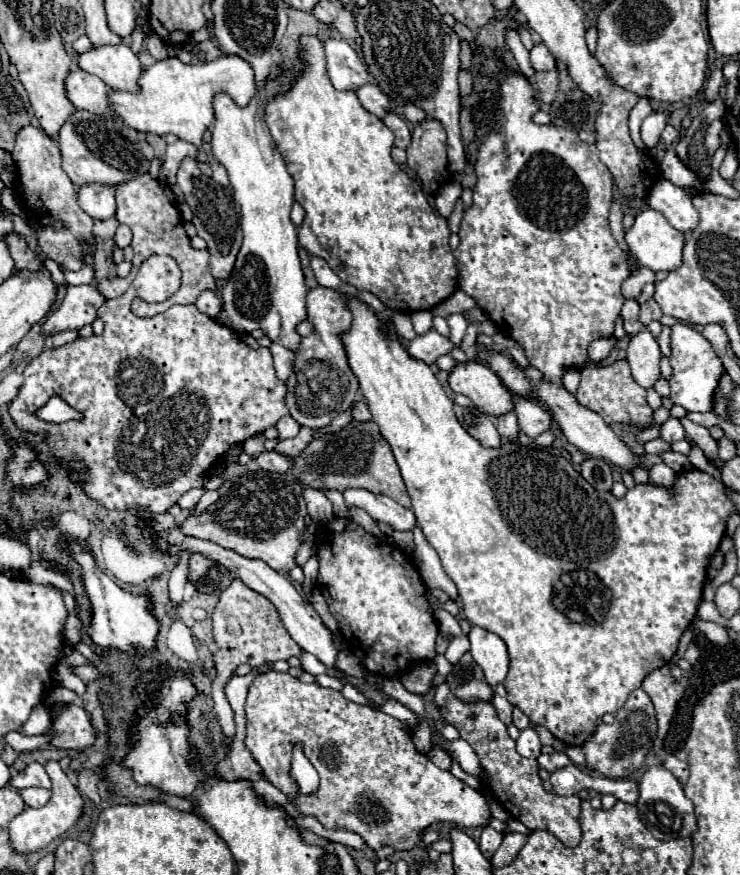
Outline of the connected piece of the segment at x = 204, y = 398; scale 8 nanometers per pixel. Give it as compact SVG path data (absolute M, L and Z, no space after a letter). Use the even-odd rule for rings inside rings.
M108 299L98 311L98 319L104 321L104 333L100 337L76 339L32 359L24 369L24 385L8 405L8 413L20 431L44 435L44 443L54 459L80 461L86 465L84 473L70 471L70 479L96 503L118 511L144 509L150 513L166 513L180 495L202 487L208 477L206 471L228 447L264 433L264 429L274 427L280 417L288 415L284 403L286 385L276 377L268 349L260 347L254 351L246 347L230 327L200 313L196 305L172 305L168 311L146 319L136 317L130 305L122 311L124 317L112 321L112 299ZM54 395L62 397L84 417L66 423L38 419L36 411ZM170 409L178 411L178 419L172 425L166 423Z

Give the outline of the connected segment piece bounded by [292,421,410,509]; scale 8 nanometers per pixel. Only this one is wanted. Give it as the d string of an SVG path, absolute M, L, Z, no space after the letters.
M352 421L344 431L336 435L320 435L314 437L308 447L292 459L292 475L310 489L336 489L344 491L350 487L368 489L372 493L388 495L402 507L410 507L410 497L406 493L406 485L402 481L400 469L396 465L394 453L388 441L380 435L378 425L374 421L358 423Z

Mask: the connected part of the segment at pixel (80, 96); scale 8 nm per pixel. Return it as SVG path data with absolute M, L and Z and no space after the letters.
M78 69L68 75L66 91L68 91L68 99L76 105L76 109L86 109L96 115L114 117L114 111L110 109L110 101L108 101L110 87L102 79Z

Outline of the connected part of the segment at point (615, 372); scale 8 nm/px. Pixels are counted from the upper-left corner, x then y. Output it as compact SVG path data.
M626 359L614 361L610 365L602 363L586 363L580 371L580 385L576 391L576 399L580 405L598 413L608 425L636 425L646 429L652 425L652 409L646 403L646 389L642 389L630 375L630 367Z

